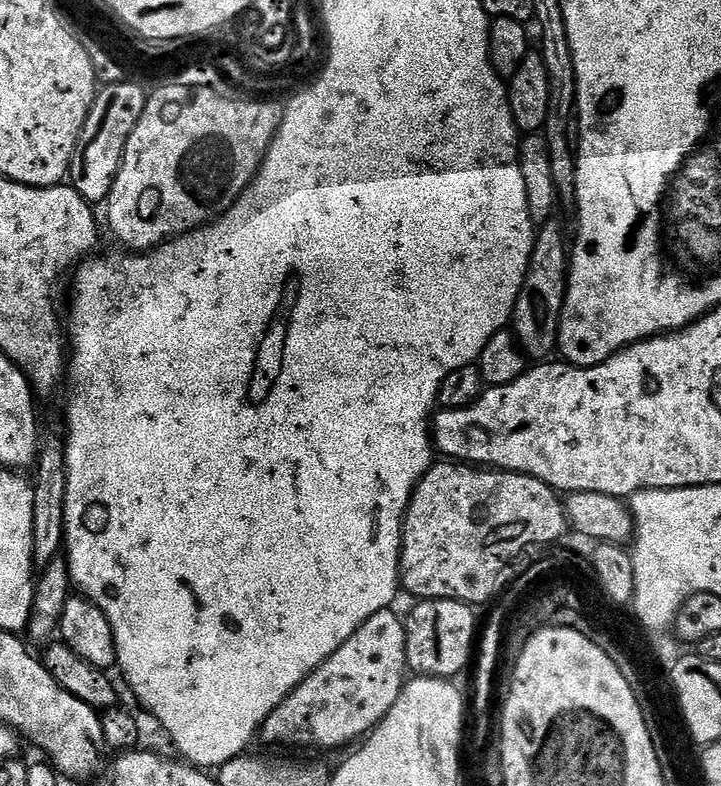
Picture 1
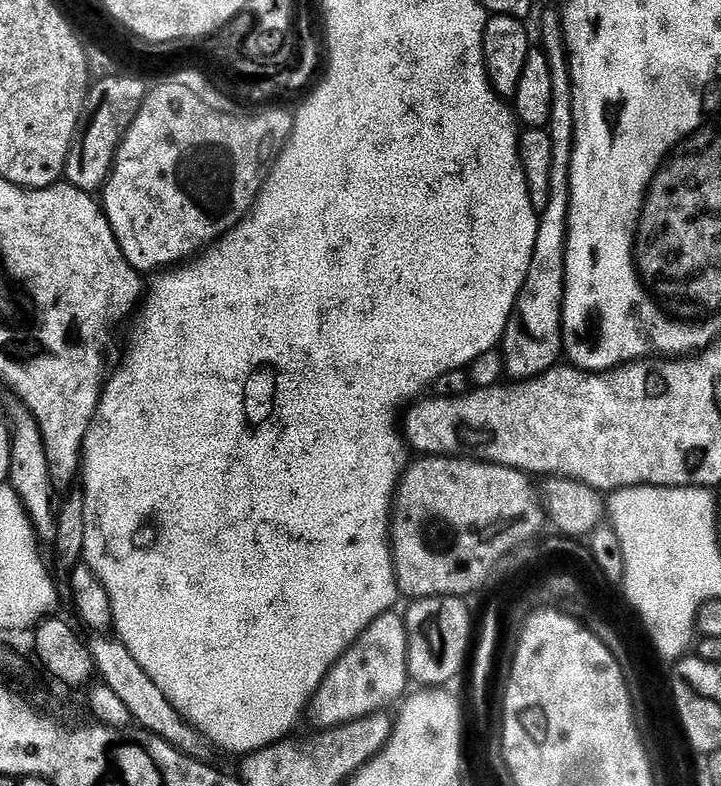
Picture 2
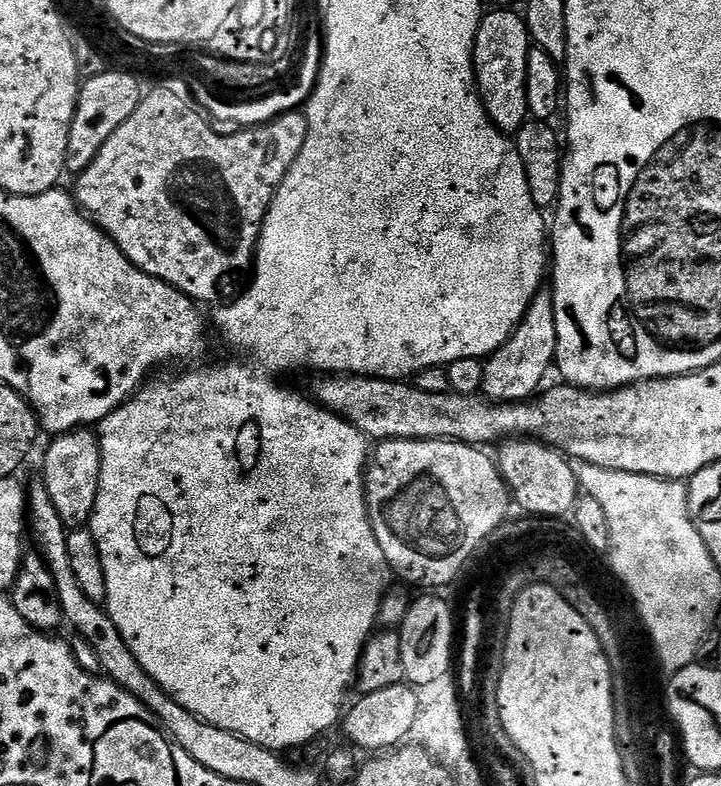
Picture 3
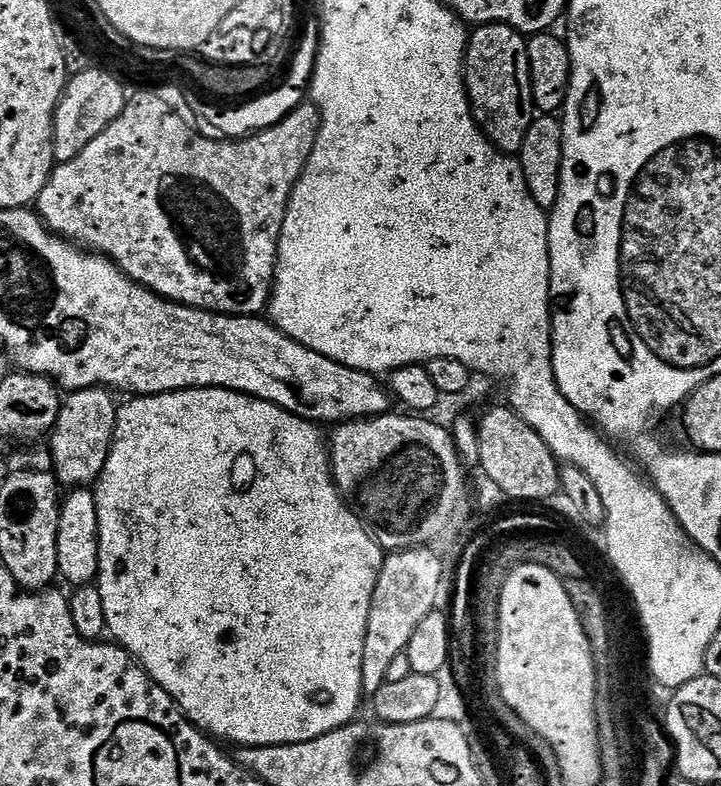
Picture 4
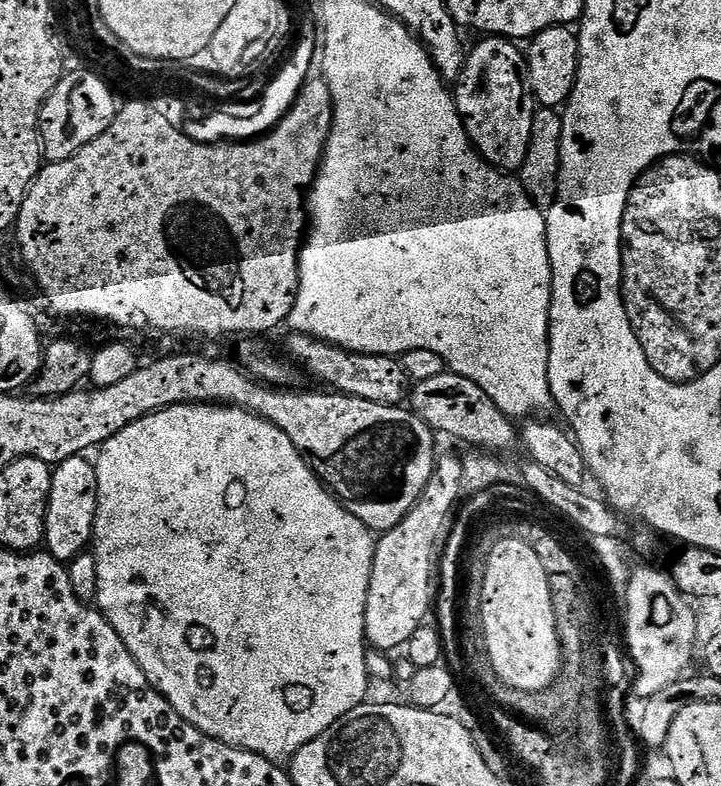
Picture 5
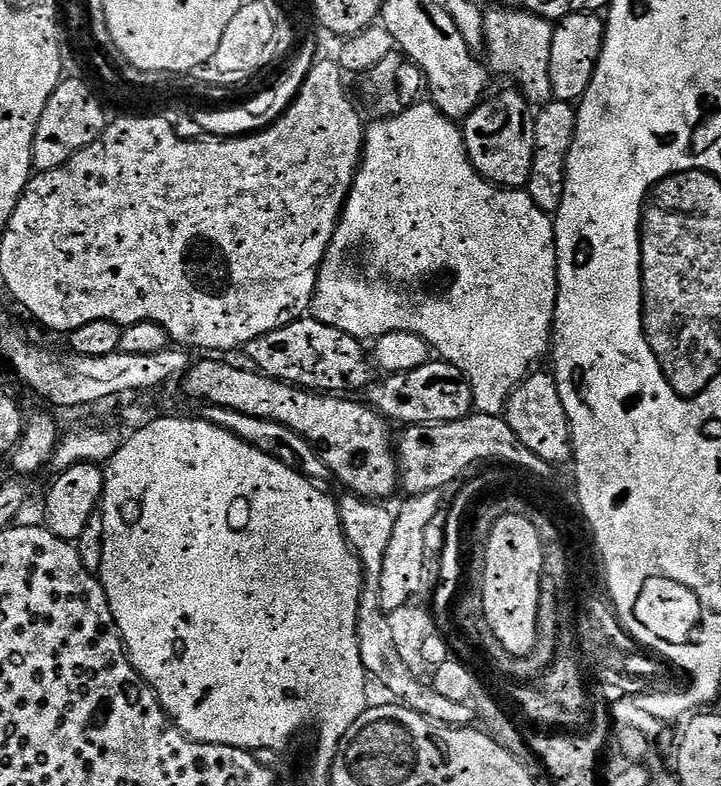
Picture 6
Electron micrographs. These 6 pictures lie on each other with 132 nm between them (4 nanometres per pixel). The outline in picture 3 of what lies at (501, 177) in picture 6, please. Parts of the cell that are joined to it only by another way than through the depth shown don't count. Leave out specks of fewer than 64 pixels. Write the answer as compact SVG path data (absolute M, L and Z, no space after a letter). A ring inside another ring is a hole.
M488 12L480 18L478 34L472 51L472 65L476 71L476 89L492 125L499 132L515 134L529 119L526 102L526 62L530 37L524 17L517 12Z

